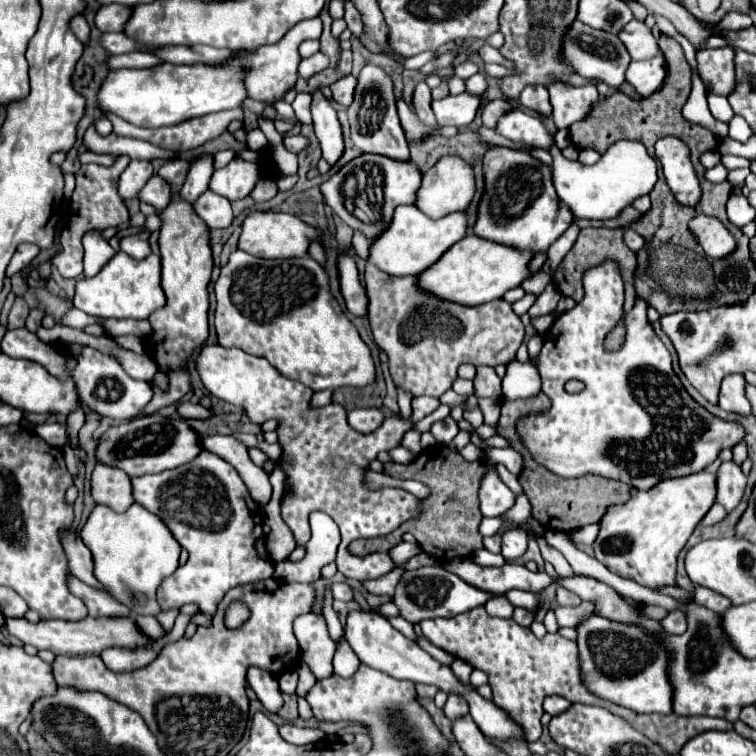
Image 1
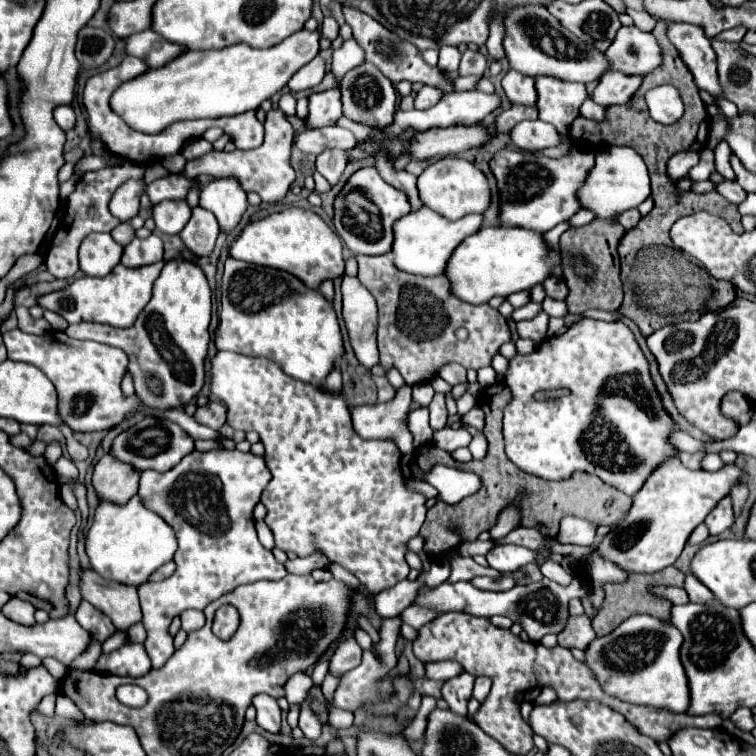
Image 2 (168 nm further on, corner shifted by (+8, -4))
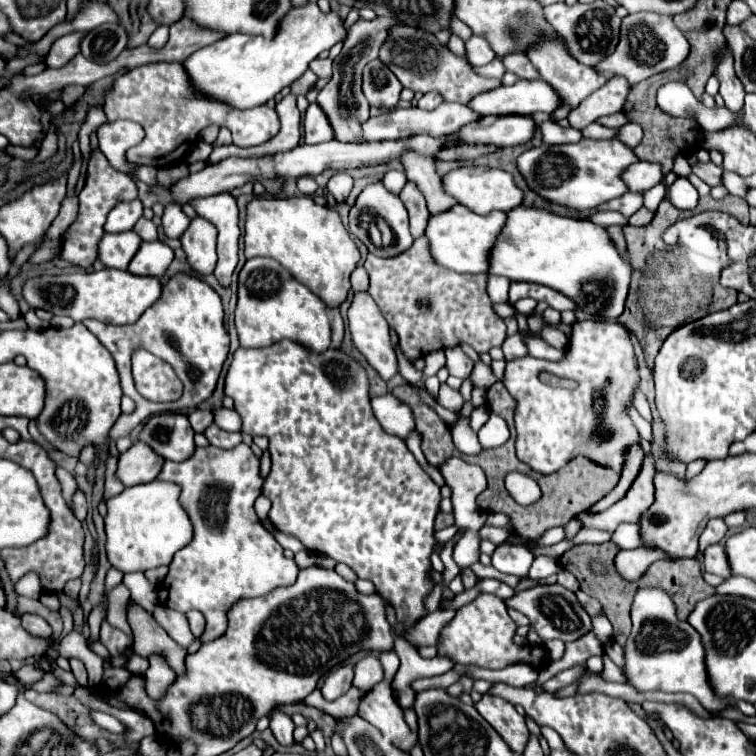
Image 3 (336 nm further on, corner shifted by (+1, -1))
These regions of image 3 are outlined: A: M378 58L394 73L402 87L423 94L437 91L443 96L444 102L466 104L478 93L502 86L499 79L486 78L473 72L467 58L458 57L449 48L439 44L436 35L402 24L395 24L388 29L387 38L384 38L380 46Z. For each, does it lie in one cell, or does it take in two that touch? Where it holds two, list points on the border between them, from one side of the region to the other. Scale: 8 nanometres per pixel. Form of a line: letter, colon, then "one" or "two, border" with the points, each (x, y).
A: one

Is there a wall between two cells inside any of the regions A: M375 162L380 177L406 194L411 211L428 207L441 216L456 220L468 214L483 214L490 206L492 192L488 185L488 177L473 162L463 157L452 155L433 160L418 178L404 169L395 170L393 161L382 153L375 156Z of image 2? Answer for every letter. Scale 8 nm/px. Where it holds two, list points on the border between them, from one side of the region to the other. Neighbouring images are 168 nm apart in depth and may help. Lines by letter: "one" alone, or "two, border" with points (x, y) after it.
A: two, border (417, 178), (416, 185), (419, 198), (425, 206)

